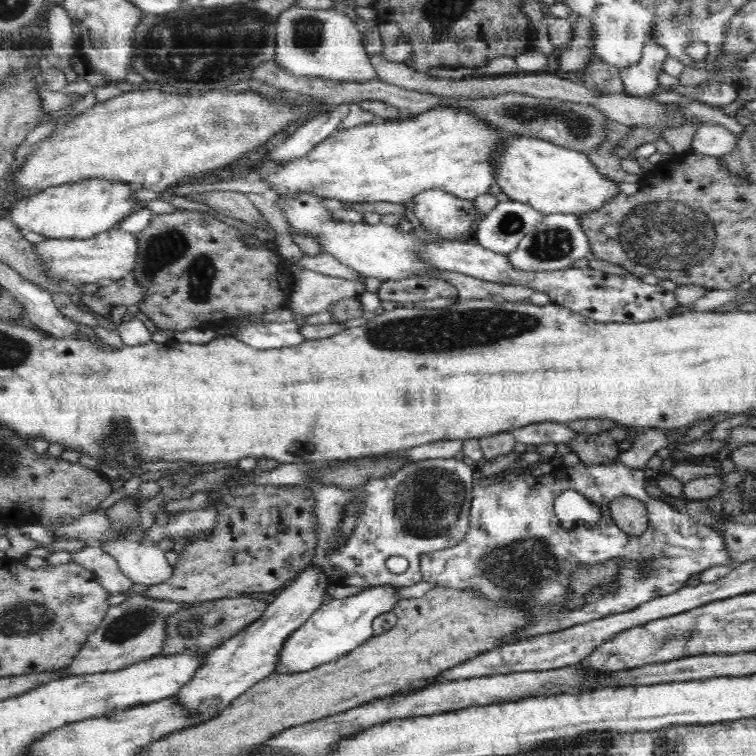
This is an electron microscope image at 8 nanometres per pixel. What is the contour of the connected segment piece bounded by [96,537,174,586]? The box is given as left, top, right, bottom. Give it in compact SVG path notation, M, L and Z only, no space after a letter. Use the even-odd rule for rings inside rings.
M124 537L96 544L105 554L116 559L120 571L136 584L158 585L167 582L174 572L165 551L154 544L134 542Z

